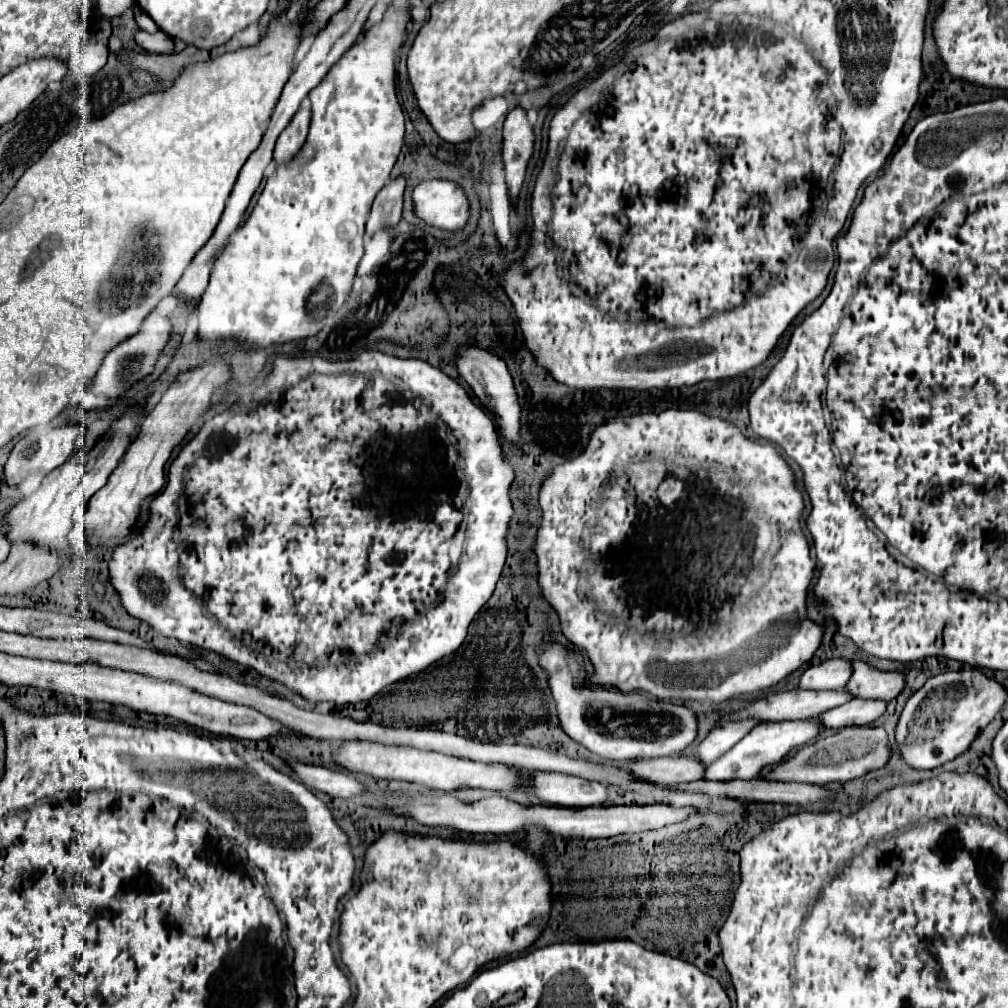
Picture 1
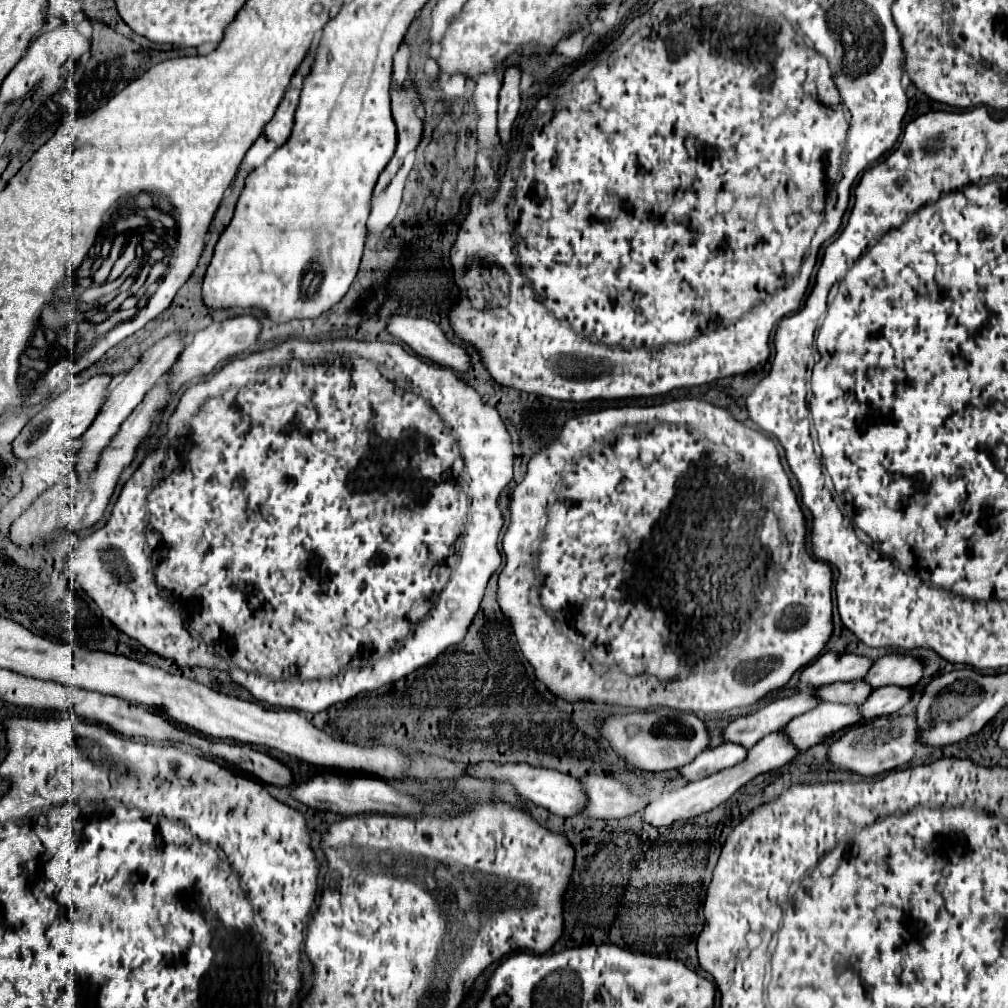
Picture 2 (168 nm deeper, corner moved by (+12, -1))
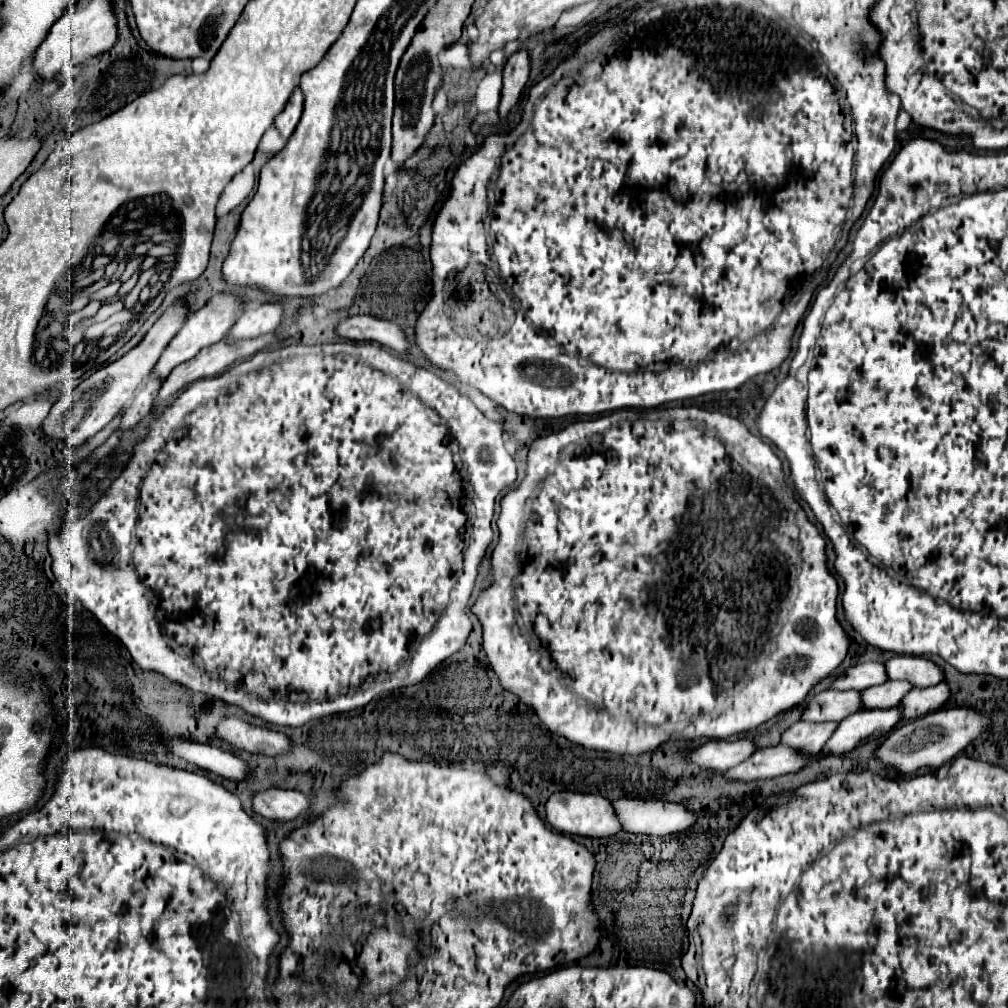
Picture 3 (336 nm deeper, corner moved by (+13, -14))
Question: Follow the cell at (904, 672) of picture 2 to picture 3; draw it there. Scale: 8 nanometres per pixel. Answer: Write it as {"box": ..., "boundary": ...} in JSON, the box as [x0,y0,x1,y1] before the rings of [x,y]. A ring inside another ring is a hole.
{"box":[887,656,943,688],"boundary":[[[893,656],[887,664],[889,680],[909,680],[917,688],[927,688],[943,682],[943,668],[921,656]]]}

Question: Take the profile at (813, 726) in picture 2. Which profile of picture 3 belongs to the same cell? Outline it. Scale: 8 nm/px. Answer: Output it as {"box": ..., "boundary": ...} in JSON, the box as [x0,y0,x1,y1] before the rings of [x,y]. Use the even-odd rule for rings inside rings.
{"box":[825,708,901,754],"boundary":[[[889,708],[889,710],[869,710],[869,712],[857,712],[845,720],[839,722],[839,728],[825,744],[825,752],[829,754],[845,754],[853,748],[879,740],[887,736],[897,724],[901,722],[901,708]]]}

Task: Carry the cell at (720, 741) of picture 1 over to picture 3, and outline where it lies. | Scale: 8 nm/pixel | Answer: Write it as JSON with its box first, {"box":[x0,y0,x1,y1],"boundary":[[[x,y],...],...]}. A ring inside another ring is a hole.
{"box":[801,690,861,722],"boundary":[[[825,690],[811,698],[801,720],[807,722],[841,722],[845,716],[861,710],[859,690]]]}

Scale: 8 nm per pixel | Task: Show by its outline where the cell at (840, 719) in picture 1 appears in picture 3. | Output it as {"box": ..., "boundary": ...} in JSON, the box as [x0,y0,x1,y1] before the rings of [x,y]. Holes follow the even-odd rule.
{"box":[901,682,951,720],"boundary":[[[945,682],[933,686],[933,688],[913,688],[901,702],[903,706],[903,718],[913,720],[919,716],[925,716],[933,710],[939,710],[947,704],[951,692]]]}

